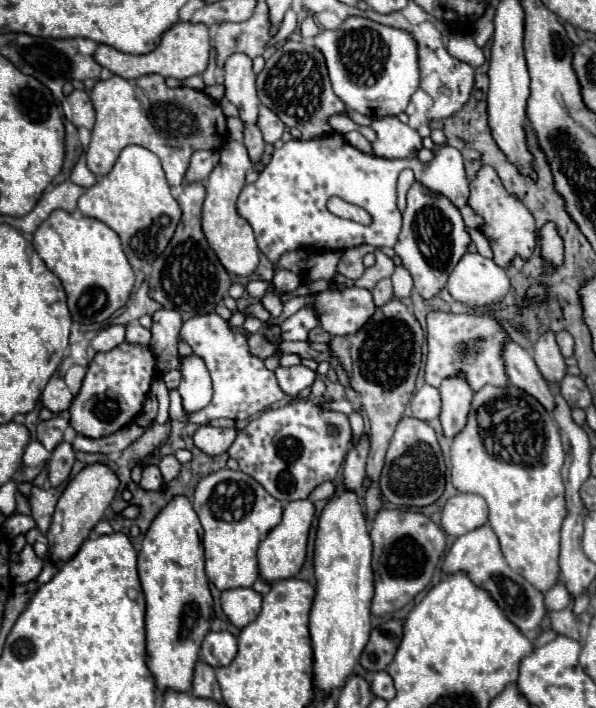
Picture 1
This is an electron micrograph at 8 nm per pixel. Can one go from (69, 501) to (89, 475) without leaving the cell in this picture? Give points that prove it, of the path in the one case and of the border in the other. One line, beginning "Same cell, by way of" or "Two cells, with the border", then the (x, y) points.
Same cell, by way of (78, 489)

